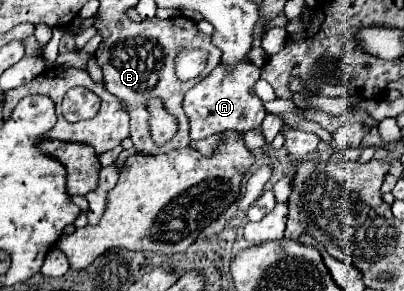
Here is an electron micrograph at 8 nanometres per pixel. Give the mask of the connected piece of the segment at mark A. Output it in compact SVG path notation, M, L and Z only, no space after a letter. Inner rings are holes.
M246 56L236 64L236 68L228 68L222 60L218 66L200 80L192 90L186 92L184 112L190 120L190 138L202 140L222 130L246 132L250 128L258 128L266 116L264 102L256 96L254 84L260 78L260 68L256 68Z

